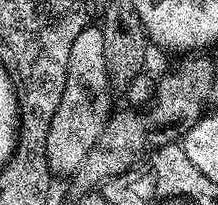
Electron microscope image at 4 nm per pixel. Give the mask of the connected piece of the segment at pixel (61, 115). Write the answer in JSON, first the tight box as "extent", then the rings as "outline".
{"extent":[47,25,115,176],"outline":[[[90,25],[83,29],[83,33],[79,33],[79,37],[75,37],[75,45],[71,45],[71,61],[67,61],[67,85],[63,89],[63,101],[59,101],[59,109],[55,109],[55,117],[47,135],[49,167],[58,176],[72,176],[79,165],[83,165],[83,157],[91,153],[91,145],[99,141],[103,125],[107,125],[109,116],[115,110],[115,84],[109,76],[105,60],[107,48],[103,45],[103,35],[100,26]]]}

